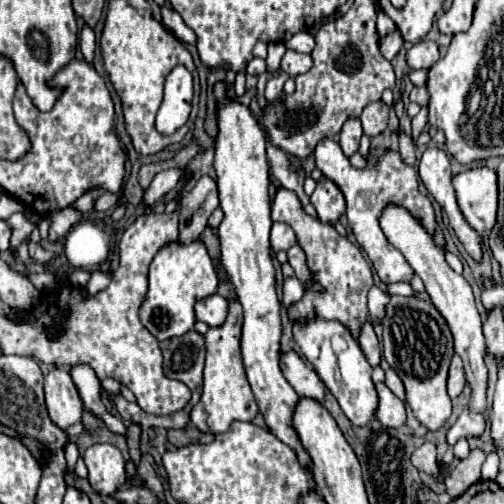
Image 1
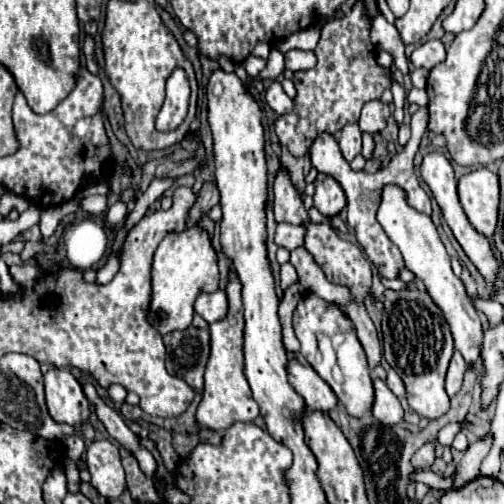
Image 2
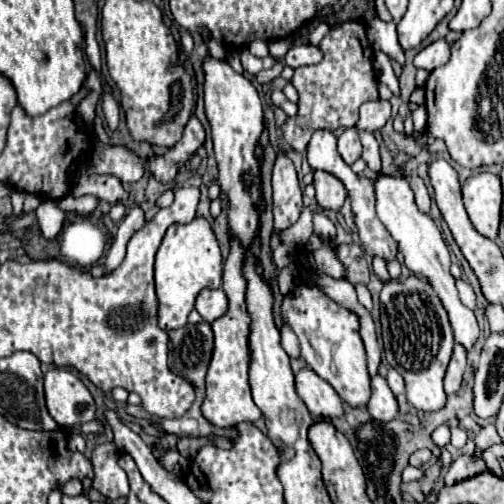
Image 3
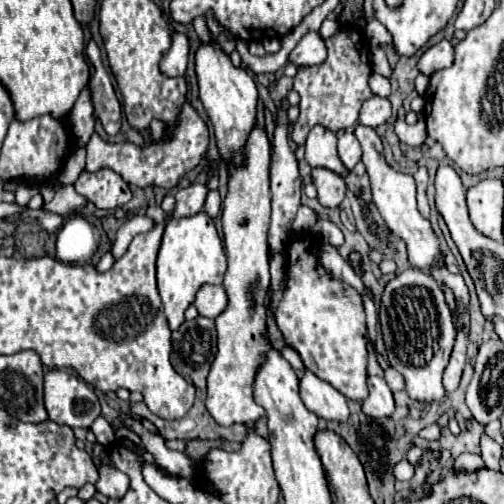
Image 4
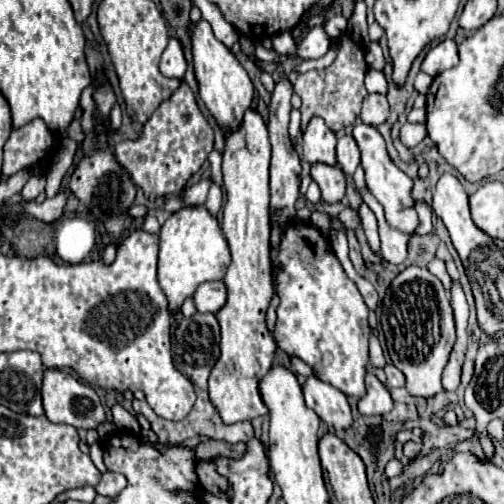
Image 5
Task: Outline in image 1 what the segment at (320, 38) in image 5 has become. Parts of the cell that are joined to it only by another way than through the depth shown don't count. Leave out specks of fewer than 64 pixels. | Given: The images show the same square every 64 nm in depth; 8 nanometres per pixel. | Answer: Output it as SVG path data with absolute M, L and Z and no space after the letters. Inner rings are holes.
M286 50L284 58L282 58L282 66L280 66L280 70L290 74L290 76L304 74L310 68L312 68L312 56L310 54L300 54L300 52L294 52L294 50Z

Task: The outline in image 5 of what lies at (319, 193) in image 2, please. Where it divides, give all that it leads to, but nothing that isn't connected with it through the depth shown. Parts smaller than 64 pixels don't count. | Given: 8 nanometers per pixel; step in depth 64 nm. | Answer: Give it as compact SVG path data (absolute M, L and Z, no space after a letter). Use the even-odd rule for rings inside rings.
M324 162L312 164L312 180L322 190L322 202L334 204L344 198L346 176L344 176L344 172L340 172L338 166L330 166Z

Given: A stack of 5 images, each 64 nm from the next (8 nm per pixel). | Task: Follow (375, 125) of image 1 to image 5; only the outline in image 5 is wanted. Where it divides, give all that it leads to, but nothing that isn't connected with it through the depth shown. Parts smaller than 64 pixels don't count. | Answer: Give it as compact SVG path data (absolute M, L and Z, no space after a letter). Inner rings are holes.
M368 94L364 98L360 118L364 124L370 124L370 126L378 126L378 124L386 122L386 118L388 118L386 96L384 94Z

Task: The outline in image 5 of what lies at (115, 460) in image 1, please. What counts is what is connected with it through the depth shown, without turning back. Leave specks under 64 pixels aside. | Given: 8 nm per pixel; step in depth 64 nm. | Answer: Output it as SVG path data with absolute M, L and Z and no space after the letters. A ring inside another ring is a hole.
M106 472L102 474L102 480L96 486L96 492L112 499L116 498L126 486L126 478L122 474L114 474L114 472Z

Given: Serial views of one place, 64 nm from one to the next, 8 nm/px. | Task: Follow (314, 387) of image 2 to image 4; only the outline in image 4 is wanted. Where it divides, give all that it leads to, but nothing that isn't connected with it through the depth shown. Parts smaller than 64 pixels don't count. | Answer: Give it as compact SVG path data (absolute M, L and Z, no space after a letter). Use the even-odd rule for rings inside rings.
M310 370L304 372L300 380L300 396L308 410L316 416L322 416L326 422L346 422L350 418L346 396L340 394L334 386L320 380Z

